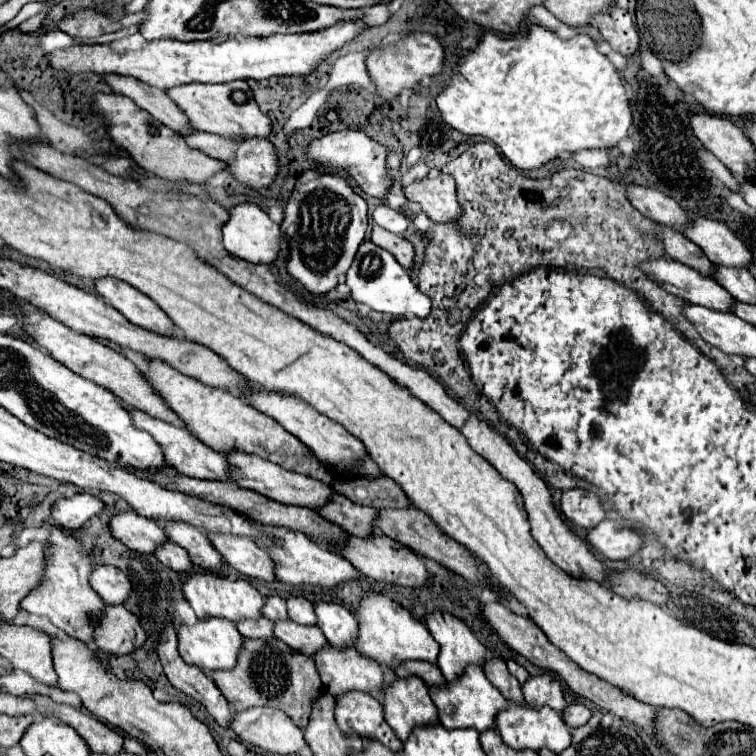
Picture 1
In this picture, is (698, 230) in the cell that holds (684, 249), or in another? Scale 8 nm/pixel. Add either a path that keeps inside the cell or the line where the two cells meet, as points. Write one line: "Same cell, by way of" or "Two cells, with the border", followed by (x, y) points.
Two cells, with the border (681, 231), (686, 238), (700, 246), (706, 253), (706, 256), (717, 266)

